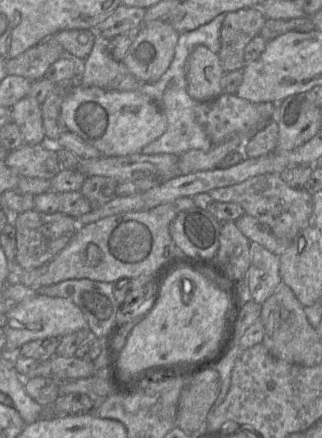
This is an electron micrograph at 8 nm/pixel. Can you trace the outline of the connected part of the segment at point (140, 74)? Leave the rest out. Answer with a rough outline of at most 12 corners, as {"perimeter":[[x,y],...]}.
{"perimeter":[[142,24],[122,63],[139,81],[168,70],[179,35]]}

